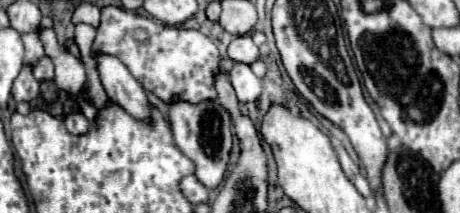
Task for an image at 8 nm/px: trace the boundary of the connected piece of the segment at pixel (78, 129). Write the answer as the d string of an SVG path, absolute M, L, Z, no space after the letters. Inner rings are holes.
M70 112L64 120L68 132L72 132L74 136L82 136L84 132L88 132L88 120L84 118L82 112Z

